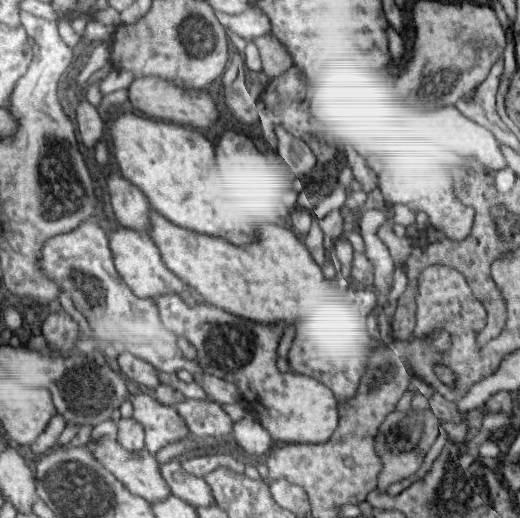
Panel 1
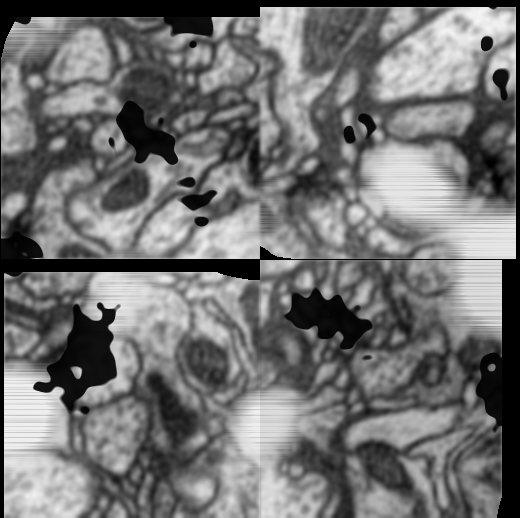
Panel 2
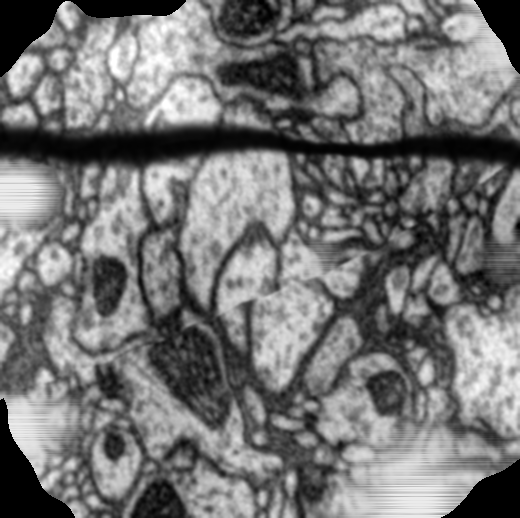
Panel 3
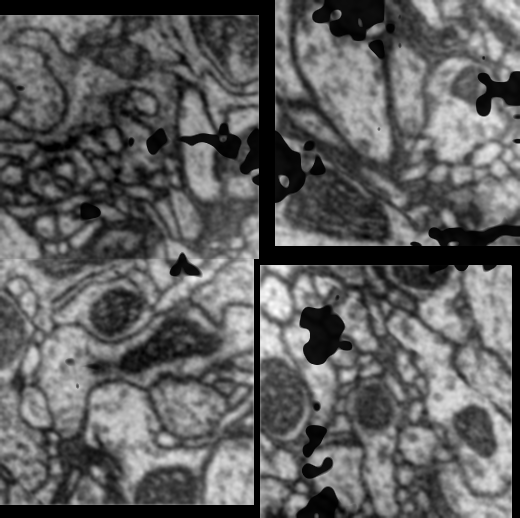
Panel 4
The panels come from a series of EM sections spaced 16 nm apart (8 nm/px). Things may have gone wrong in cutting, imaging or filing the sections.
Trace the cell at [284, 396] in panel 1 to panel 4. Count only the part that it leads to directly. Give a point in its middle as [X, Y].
[158, 487]

